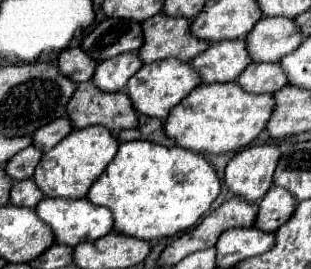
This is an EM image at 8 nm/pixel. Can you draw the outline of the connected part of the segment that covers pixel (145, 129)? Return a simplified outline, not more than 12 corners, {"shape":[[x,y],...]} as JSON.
{"shape":[[140,116],[140,126],[122,130],[120,144],[126,140],[150,140],[174,146],[166,136],[160,118]]}

